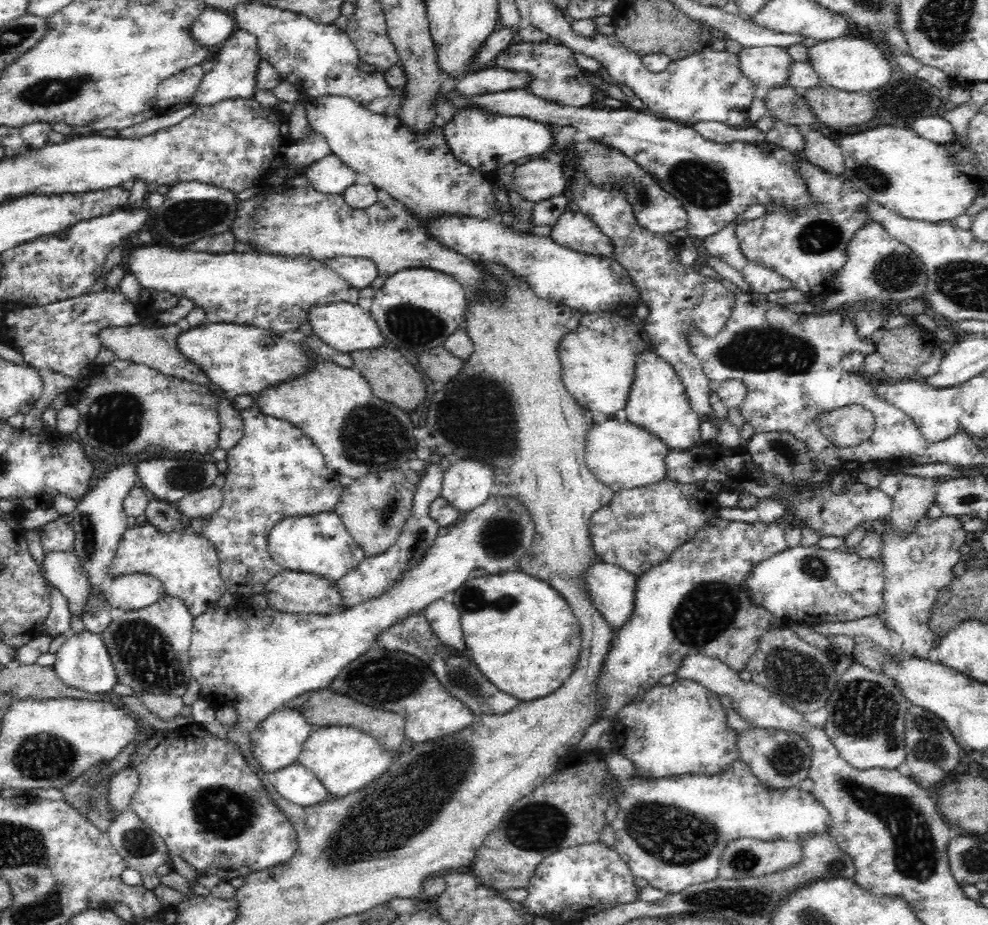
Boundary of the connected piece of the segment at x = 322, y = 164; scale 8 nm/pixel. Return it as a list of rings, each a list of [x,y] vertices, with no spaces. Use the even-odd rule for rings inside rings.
[[[334,153],[311,162],[298,173],[316,190],[325,194],[343,194],[348,186],[356,182],[354,178],[357,174]]]

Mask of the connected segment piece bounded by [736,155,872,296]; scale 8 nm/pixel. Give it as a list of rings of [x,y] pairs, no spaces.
[[[799,156],[793,164],[797,174],[805,182],[812,206],[795,210],[787,204],[770,200],[764,204],[764,215],[743,222],[737,227],[736,234],[740,249],[751,262],[774,268],[790,279],[794,288],[809,296],[834,293],[834,282],[838,271],[848,262],[848,246],[856,232],[870,222],[867,205],[872,202],[868,194],[858,190],[851,175],[828,173],[822,167]]]

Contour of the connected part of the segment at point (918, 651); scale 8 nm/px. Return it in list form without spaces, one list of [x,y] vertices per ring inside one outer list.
[[[927,516],[920,518],[916,533],[906,537],[896,537],[891,532],[891,526],[884,530],[884,547],[882,558],[885,563],[885,572],[887,572],[887,582],[884,584],[884,603],[881,615],[889,629],[895,630],[902,639],[902,652],[910,658],[917,660],[933,660],[935,656],[932,652],[934,644],[934,633],[929,627],[928,617],[937,602],[937,594],[945,586],[948,586],[954,578],[954,566],[959,563],[961,553],[959,547],[965,544],[968,530],[964,529],[965,519],[959,516],[940,516],[938,520],[930,520]]]

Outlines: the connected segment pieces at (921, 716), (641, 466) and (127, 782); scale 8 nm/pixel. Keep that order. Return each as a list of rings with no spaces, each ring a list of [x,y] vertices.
[[[911,702],[906,718],[904,734],[907,756],[906,760],[897,769],[904,776],[913,778],[921,787],[925,789],[934,788],[960,764],[960,745],[956,742],[954,735],[948,729],[944,720],[934,712]]]
[[[611,417],[600,424],[593,424],[585,436],[585,457],[587,467],[594,474],[598,482],[607,486],[615,493],[620,490],[640,488],[640,486],[652,485],[662,482],[666,476],[666,458],[670,448],[661,438],[654,436],[647,430],[630,423],[623,417]]]
[[[131,766],[127,769],[117,772],[108,784],[108,799],[112,809],[122,812],[126,809],[140,784],[140,775],[138,771]]]

